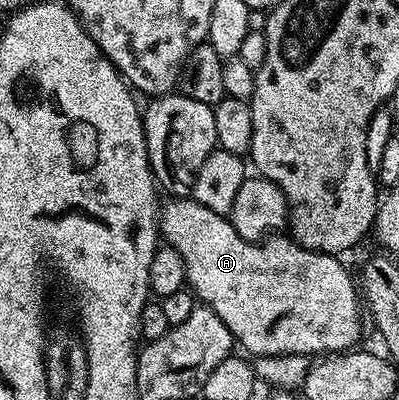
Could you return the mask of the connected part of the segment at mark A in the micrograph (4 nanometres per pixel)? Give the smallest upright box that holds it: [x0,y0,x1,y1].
[161,198,363,357]

